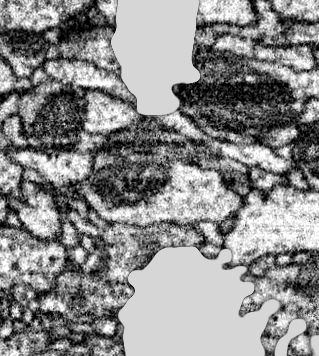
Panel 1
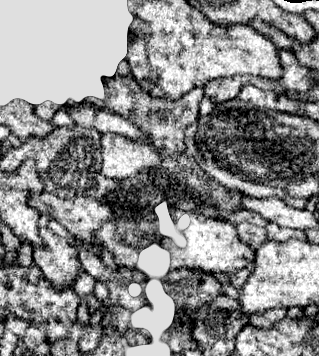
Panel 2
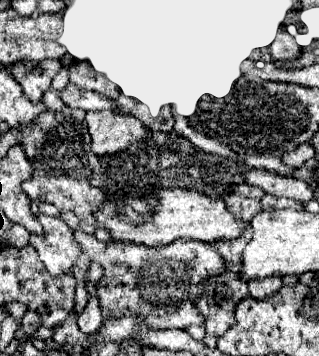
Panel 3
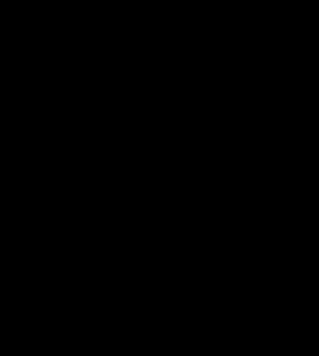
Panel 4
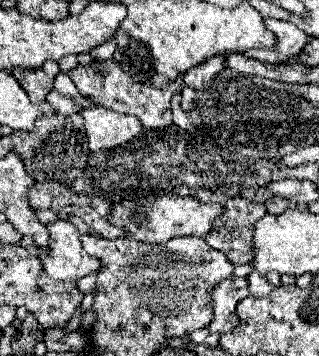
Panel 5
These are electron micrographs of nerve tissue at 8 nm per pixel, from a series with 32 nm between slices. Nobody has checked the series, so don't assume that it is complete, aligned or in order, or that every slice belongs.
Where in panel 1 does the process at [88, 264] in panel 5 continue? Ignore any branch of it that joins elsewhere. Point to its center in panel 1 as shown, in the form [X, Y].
[38, 211]

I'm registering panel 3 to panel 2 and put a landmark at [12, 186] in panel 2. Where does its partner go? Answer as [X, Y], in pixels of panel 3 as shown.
[3, 169]

